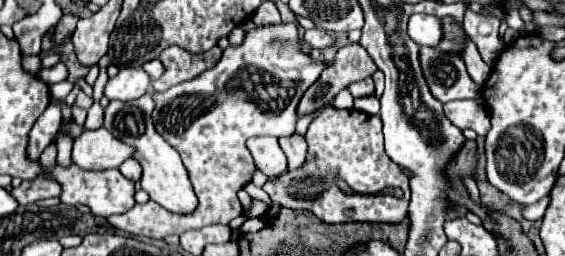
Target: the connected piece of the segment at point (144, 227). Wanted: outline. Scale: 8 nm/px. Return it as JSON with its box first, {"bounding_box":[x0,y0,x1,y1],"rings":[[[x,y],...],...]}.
{"bounding_box":[107,23,327,239],"rings":[[[295,23],[263,25],[245,33],[241,45],[229,45],[221,61],[211,71],[179,83],[163,93],[153,93],[153,123],[157,133],[179,151],[189,171],[199,205],[193,213],[177,215],[155,201],[135,205],[131,211],[111,215],[107,221],[125,233],[163,239],[167,235],[183,235],[185,231],[205,225],[223,223],[241,215],[237,193],[251,181],[255,170],[252,156],[245,147],[249,137],[273,135],[277,139],[295,133],[295,107],[301,95],[317,81],[327,61],[317,61],[305,53],[305,41],[297,33]]]}

